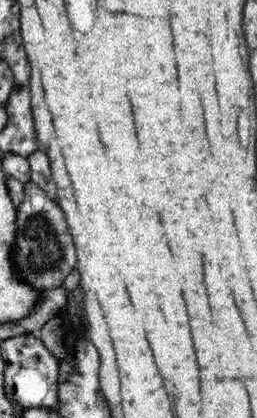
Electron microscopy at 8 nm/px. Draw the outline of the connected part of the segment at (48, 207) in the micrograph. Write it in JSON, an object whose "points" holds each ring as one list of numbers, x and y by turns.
{"points":[[33,196,17,205,18,215,18,268,26,280,42,284,42,290,52,290,62,285,66,276,77,268,74,241,67,227,66,215,57,200]]}

